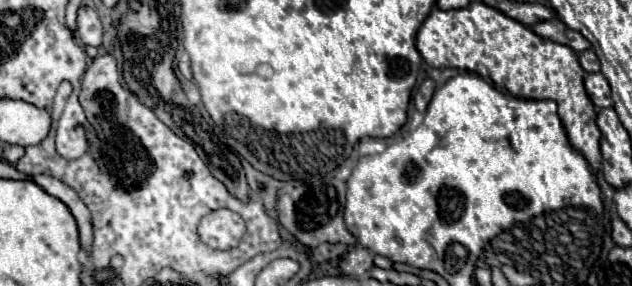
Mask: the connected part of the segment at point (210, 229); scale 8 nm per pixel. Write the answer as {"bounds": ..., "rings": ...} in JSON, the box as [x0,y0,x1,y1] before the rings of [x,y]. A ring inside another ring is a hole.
{"bounds":[199,210,245,250],"rings":[[[215,210],[199,222],[201,240],[215,250],[231,250],[245,234],[245,222],[231,210]]]}

